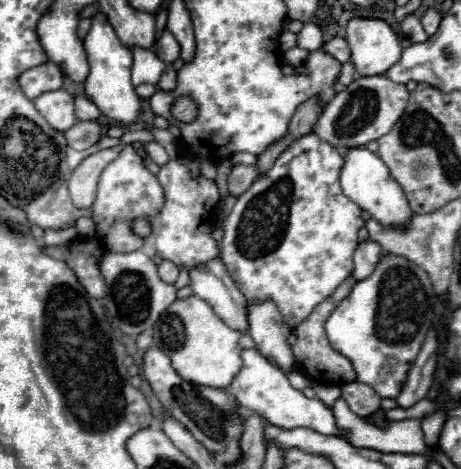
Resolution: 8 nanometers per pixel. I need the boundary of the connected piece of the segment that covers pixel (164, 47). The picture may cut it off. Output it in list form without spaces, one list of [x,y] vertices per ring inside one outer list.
[[[164,29],[160,39],[154,43],[154,51],[164,63],[172,63],[174,59],[180,57],[180,45],[176,43],[174,35],[168,29]]]

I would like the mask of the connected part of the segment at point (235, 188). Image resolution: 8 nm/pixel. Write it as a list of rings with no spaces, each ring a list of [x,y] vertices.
[[[234,165],[228,175],[228,195],[240,197],[256,179],[258,165]]]

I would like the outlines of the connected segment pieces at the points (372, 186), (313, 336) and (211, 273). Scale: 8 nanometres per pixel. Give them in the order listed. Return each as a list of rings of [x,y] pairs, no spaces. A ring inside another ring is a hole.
[[[364,145],[346,149],[342,157],[344,165],[340,171],[340,183],[344,195],[348,195],[360,209],[368,211],[376,221],[390,227],[404,227],[404,223],[408,223],[408,219],[412,217],[412,209],[404,199],[402,187],[394,179],[390,179],[390,171],[384,161]]]
[[[350,275],[346,281],[342,281],[336,291],[324,299],[312,313],[308,319],[304,319],[300,325],[296,325],[292,329],[292,333],[296,335],[296,343],[292,345],[292,353],[294,353],[294,359],[296,363],[302,367],[302,371],[312,379],[312,381],[318,381],[318,383],[350,383],[350,381],[356,381],[356,373],[354,373],[354,367],[352,363],[340,355],[336,349],[332,349],[328,337],[326,337],[326,331],[324,331],[324,323],[328,319],[328,315],[334,311],[334,307],[340,303],[340,299],[344,299],[348,295],[348,291],[354,287],[356,279]]]
[[[220,255],[190,269],[190,289],[196,297],[204,299],[232,329],[246,331],[246,297],[228,275]]]

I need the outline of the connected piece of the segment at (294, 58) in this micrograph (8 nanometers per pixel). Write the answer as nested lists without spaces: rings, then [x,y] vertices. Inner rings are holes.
[[[294,47],[294,49],[288,49],[284,53],[284,59],[286,59],[286,63],[292,63],[292,67],[300,67],[300,65],[304,65],[308,61],[308,55],[310,55],[308,49]]]

